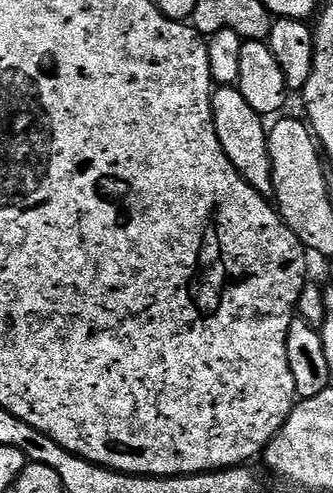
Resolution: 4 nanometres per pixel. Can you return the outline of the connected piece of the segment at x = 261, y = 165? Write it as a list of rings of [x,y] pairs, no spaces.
[[[235,86],[216,87],[211,94],[211,109],[213,110],[213,126],[217,130],[221,150],[225,150],[229,162],[233,162],[233,166],[243,175],[245,182],[249,182],[249,186],[257,189],[262,196],[274,197],[271,159],[267,149],[269,128],[264,117],[259,116],[257,110],[249,106],[249,102],[245,102],[245,98]]]

